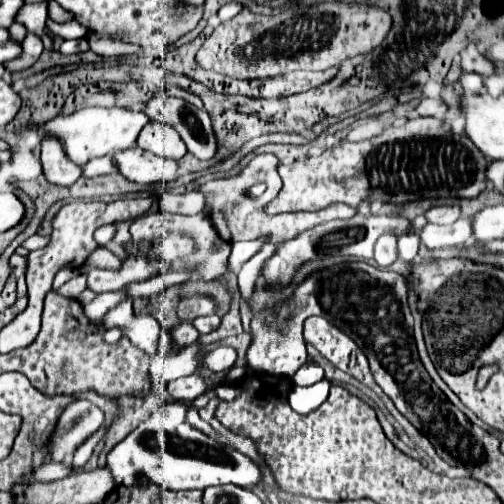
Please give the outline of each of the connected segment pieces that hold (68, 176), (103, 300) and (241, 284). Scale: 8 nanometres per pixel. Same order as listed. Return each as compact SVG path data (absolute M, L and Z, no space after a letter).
M52 136L42 138L42 168L46 180L58 186L70 186L82 176L80 168L74 162L68 162L60 138L52 138Z
M122 290L100 294L94 302L90 302L90 304L84 306L84 312L88 314L88 318L92 318L92 320L100 320L112 306L116 306L116 304L118 304L120 300L124 300L124 298L126 298L126 294L124 294Z
M265 244L262 249L248 260L238 273L238 288L241 296L246 302L251 301L252 292L258 276L261 275L262 268L277 250L274 244Z

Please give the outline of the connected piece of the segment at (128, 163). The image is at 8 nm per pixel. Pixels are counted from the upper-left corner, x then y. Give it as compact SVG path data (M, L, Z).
M138 146L118 152L114 156L114 164L124 178L138 184L168 182L168 180L176 180L178 176L178 164L174 160L148 154Z

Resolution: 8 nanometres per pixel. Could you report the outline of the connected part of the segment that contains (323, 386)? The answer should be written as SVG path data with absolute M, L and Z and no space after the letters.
M322 378L320 382L312 384L312 386L304 386L304 388L294 386L288 396L288 402L296 412L308 414L312 408L318 408L322 402L326 402L330 386L332 386L332 382L328 378Z

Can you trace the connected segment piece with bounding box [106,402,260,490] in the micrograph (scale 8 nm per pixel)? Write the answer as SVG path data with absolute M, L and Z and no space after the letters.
M180 402L162 404L150 418L140 422L138 428L132 430L106 456L106 468L110 470L112 480L118 486L122 486L122 484L124 486L136 486L138 478L144 476L150 482L154 482L162 488L168 488L168 490L204 490L206 486L220 486L220 484L236 484L236 486L242 486L242 488L252 488L260 480L258 466L250 458L236 452L234 448L220 448L220 444L214 438L210 438L210 436L198 432L196 428L192 428L186 422L186 406L180 404Z

